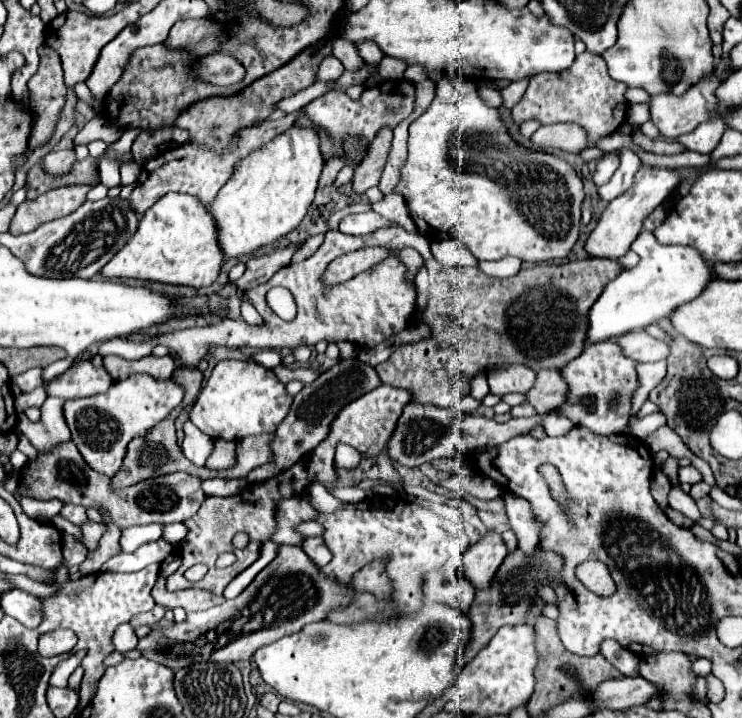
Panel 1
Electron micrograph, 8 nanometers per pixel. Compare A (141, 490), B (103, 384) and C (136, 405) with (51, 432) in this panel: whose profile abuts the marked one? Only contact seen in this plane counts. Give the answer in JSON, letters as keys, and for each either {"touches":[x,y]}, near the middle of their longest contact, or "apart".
{"A":{"touches":[55,447]},"B":{"touches":[56,397]},"C":{"touches":[65,421]}}

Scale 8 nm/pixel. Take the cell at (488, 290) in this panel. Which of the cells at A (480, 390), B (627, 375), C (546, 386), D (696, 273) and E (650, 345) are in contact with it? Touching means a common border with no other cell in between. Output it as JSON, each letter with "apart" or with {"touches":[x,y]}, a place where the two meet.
{"A":{"touches":[471,378]},"B":{"touches":[575,357]},"C":{"touches":[549,368]},"D":{"touches":[594,302]},"E":"apart"}

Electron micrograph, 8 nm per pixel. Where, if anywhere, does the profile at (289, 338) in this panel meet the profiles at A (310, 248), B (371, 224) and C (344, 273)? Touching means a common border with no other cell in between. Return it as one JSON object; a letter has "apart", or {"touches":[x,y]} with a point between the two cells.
{"A":{"touches":[312,254]},"B":{"touches":[365,235]},"C":{"touches":[360,272]}}

